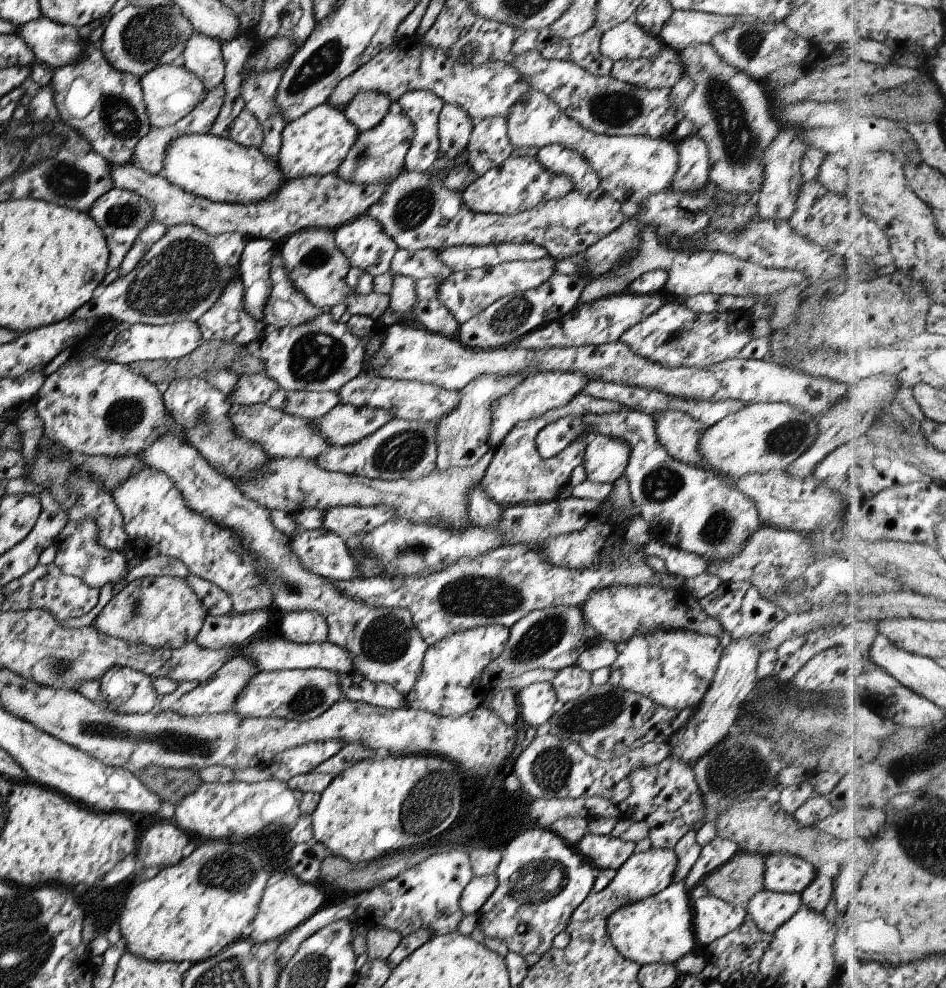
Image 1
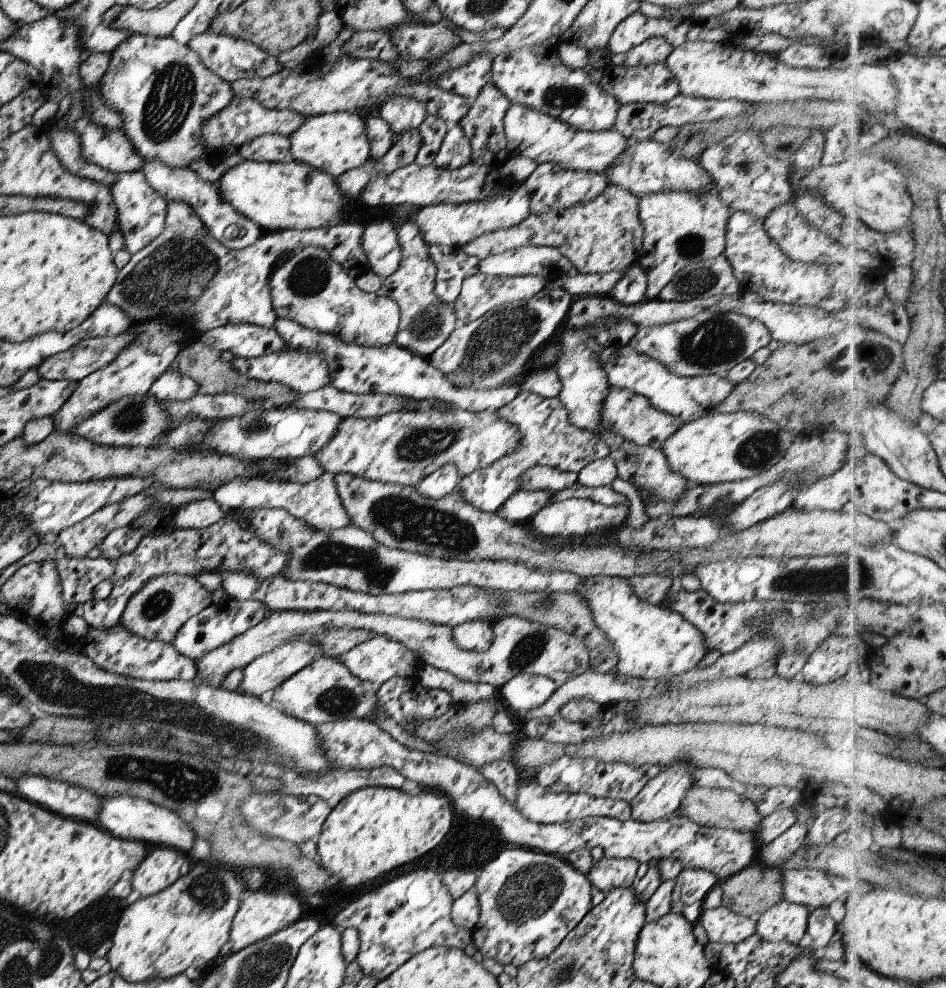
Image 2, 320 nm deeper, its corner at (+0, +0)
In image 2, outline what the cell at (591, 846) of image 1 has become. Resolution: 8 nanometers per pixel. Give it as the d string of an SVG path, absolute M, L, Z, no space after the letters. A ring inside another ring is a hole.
M603 856L585 875L593 890L605 895L614 888L631 887L638 862L633 859L612 859Z

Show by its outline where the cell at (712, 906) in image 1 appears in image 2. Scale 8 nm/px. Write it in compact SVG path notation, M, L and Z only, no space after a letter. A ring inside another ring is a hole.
M723 906L714 909L702 909L698 922L706 932L708 943L737 944L756 932L755 920L735 914Z

